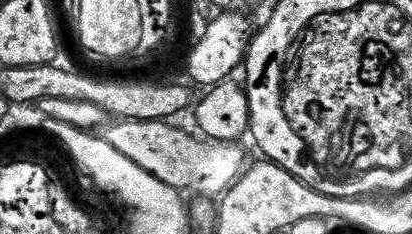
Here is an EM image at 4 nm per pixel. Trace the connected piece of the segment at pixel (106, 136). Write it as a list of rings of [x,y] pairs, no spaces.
[[[113,119],[100,130],[99,135],[107,143],[111,143],[111,147],[115,147],[115,151],[127,155],[127,159],[131,159],[131,163],[139,163],[139,167],[143,167],[143,171],[147,171],[151,175],[155,175],[155,179],[167,183],[167,187],[178,191],[190,189],[191,192],[198,193],[201,199],[209,199],[205,197],[220,198],[232,188],[247,168],[245,153],[240,149],[242,147],[240,144],[232,141],[210,141],[200,135],[185,134],[183,131],[176,129],[169,121],[123,121]]]

